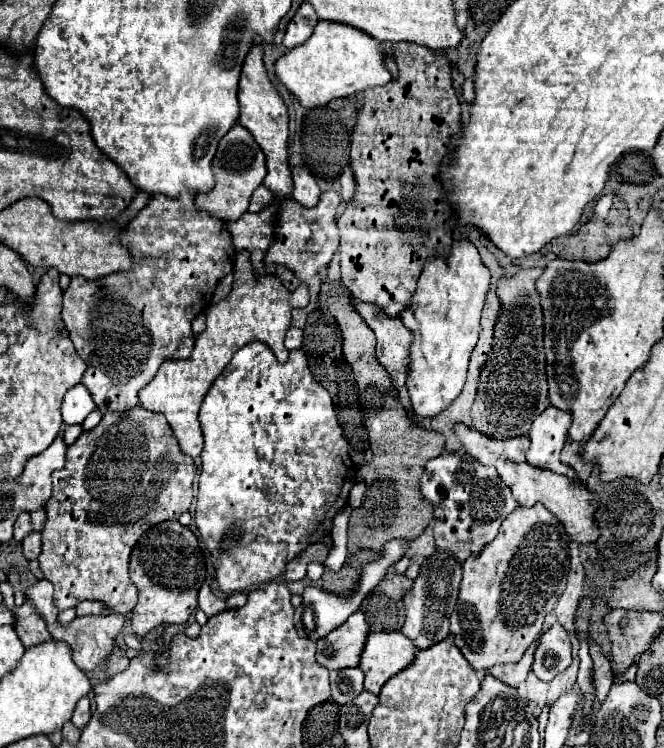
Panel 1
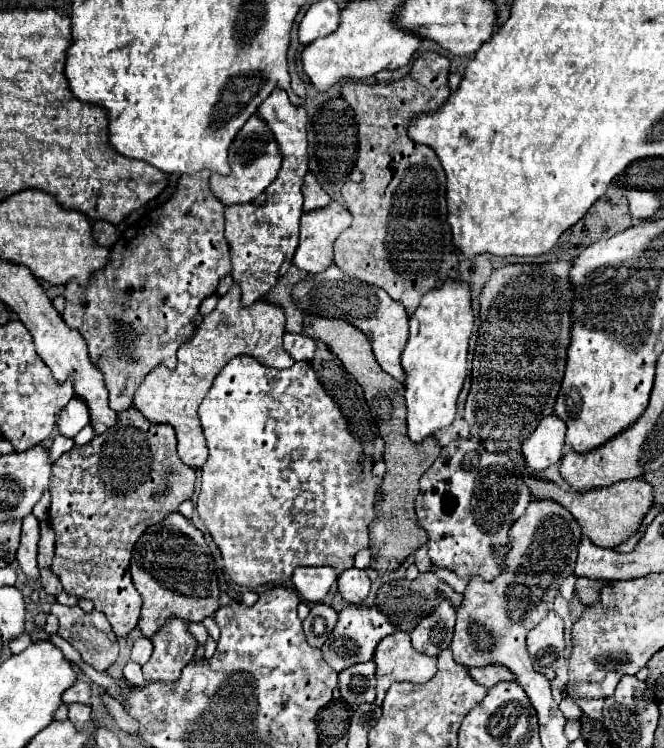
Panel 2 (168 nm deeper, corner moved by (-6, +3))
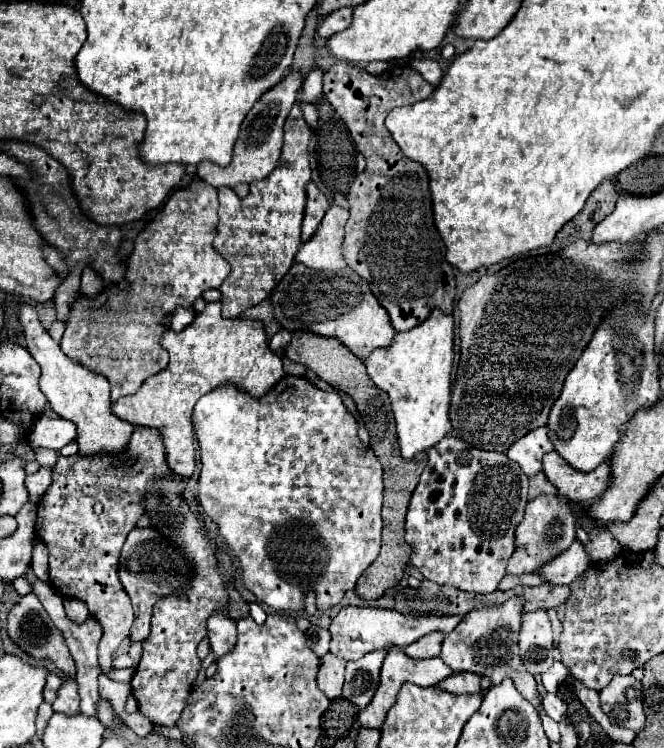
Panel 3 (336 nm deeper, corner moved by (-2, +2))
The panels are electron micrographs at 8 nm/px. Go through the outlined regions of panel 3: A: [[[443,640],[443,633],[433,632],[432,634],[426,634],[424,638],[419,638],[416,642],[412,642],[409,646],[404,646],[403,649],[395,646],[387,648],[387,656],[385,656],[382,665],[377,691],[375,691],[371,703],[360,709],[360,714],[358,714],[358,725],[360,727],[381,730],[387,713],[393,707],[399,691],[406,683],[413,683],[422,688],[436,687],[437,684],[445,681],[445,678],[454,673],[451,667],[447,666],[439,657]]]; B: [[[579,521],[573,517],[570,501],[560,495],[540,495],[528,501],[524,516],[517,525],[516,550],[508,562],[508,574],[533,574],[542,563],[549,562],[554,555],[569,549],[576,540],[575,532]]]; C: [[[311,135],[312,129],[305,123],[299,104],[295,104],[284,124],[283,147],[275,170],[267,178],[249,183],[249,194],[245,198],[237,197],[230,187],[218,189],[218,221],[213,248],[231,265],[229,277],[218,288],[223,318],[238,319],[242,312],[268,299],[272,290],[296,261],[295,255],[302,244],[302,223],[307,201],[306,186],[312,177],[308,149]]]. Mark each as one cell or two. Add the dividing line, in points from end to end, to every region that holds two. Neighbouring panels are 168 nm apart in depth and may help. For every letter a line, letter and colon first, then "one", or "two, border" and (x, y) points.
A: two, border (402, 649), (413, 658), (438, 657)
B: one
C: one

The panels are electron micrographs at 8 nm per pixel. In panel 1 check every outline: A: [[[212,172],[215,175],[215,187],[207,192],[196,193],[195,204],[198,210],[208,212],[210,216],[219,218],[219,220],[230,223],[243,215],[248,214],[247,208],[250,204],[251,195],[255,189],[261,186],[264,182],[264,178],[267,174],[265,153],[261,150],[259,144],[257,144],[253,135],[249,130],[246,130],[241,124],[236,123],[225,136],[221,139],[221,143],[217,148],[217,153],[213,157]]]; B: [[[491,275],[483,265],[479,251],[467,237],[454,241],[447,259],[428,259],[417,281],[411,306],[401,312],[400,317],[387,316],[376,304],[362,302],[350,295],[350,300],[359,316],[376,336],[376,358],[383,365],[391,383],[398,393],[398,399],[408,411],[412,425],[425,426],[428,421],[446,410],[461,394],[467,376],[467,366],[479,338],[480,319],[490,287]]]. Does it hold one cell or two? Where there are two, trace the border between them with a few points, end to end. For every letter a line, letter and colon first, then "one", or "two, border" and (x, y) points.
A: one
B: two, border (400, 317), (400, 321), (412, 336), (407, 352), (405, 379), (410, 402), (409, 411)

